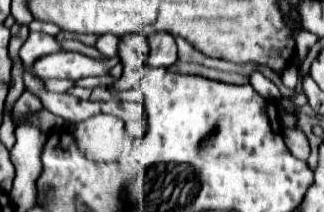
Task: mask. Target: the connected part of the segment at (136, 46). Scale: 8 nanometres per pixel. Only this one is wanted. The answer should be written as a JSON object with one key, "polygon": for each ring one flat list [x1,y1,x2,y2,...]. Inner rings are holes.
{"polygon":[[127,34,121,38,119,44,119,56,121,56,121,64,123,64,123,76,117,80,115,88,117,90,127,90,139,84,141,72,145,70,143,64,149,58,149,46,147,46,147,38,143,34]]}

